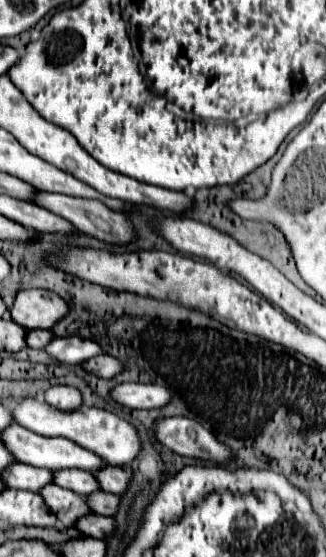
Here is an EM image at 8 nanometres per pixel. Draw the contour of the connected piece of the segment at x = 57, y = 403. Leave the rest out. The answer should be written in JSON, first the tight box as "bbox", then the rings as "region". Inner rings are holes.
{"bbox":[45,385,83,409],"region":[[[55,385],[45,393],[45,401],[57,409],[77,409],[81,407],[83,399],[81,399],[81,391],[69,385]]]}

